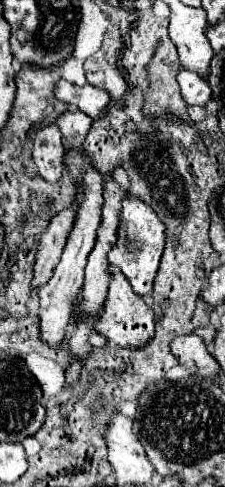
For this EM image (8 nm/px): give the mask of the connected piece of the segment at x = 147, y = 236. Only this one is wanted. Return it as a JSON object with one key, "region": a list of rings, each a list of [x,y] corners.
{"region":[[[127,197],[123,201],[123,213],[121,213],[121,225],[119,225],[119,241],[117,245],[109,251],[107,259],[111,265],[119,267],[123,275],[129,279],[133,291],[141,297],[151,295],[153,283],[155,283],[155,273],[159,269],[159,259],[163,253],[165,245],[165,225],[159,221],[155,211],[139,199]]]}

